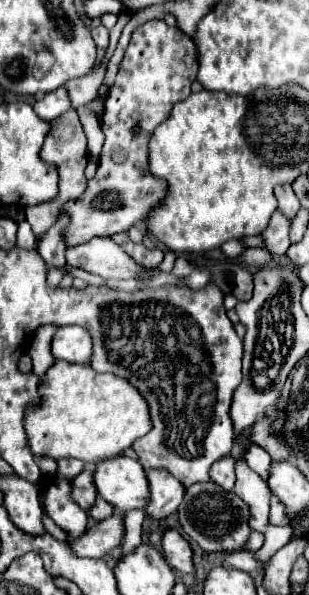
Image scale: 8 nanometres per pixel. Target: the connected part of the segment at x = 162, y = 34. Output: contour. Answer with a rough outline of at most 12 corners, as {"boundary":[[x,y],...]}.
{"boundary":[[132,32],[102,118],[98,172],[66,244],[128,232],[162,204],[148,142],[190,96],[194,42]]}

